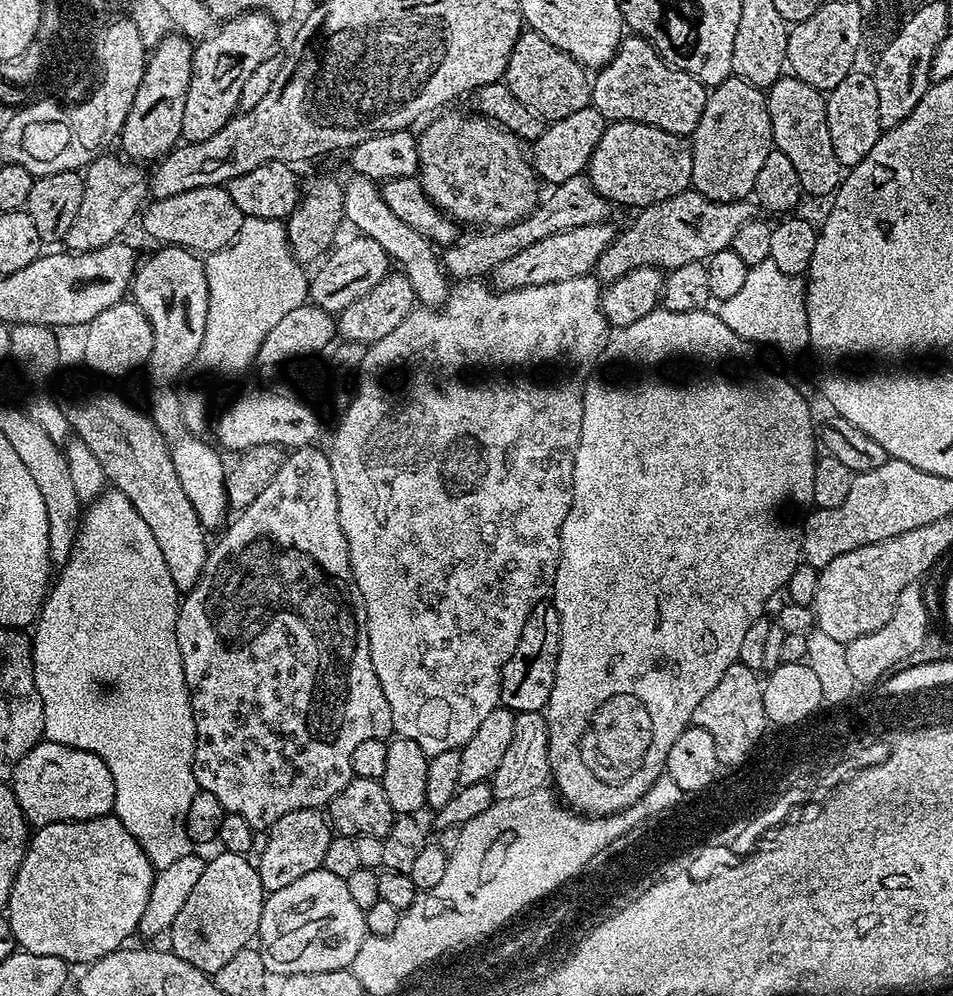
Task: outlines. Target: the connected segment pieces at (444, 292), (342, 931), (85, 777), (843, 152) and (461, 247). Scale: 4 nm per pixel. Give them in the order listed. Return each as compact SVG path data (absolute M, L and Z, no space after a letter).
M355 174L349 175L349 179L343 183L343 217L345 221L350 222L361 235L369 237L372 241L378 242L384 250L386 250L389 259L396 261L402 266L402 274L407 277L411 284L411 288L415 292L417 303L423 307L433 310L439 310L444 307L445 302L449 298L451 287L447 277L442 273L442 268L433 244L427 240L424 235L419 234L414 228L409 227L406 223L402 222L381 196L379 187L375 181L368 180L365 176L357 176Z
M319 868L310 874L302 874L298 882L282 886L282 890L271 893L265 899L258 933L258 951L262 958L262 966L266 966L269 974L276 978L347 969L354 962L366 935L364 913L365 909L354 903L346 880L330 874L325 868Z
M44 740L35 744L24 755L22 762L18 762L18 766L12 771L10 787L25 820L36 828L47 824L65 824L71 820L93 820L99 816L109 815L116 806L114 778L106 766L106 762L102 758L98 758L98 754L81 748L71 748L53 740Z
M853 70L827 93L824 101L826 126L830 130L830 142L834 146L834 158L838 158L841 169L851 170L874 150L882 131L878 122L878 90L874 78L867 71Z
M583 175L570 178L566 182L555 185L551 189L552 192L548 197L541 199L537 203L534 211L517 220L515 224L497 227L495 230L482 230L478 236L461 244L457 243L451 247L447 247L442 254L442 268L445 273L453 281L459 282L465 278L480 278L485 274L491 273L497 266L502 265L510 258L514 258L514 254L518 254L518 250L526 250L526 246L530 246L534 242L538 242L538 238L550 238L550 234L558 234L562 230L570 230L574 226L594 226L595 224L605 223L609 219L608 209L610 209L609 200L594 192L589 185L589 181Z

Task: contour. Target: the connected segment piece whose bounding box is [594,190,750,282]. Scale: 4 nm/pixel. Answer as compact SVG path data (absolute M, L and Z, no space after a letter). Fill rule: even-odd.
M685 190L664 201L641 207L635 213L637 216L629 222L628 228L622 228L610 242L610 246L602 250L602 258L598 258L594 275L601 282L611 282L622 278L635 268L671 270L678 266L686 266L686 262L707 262L714 254L718 254L718 250L732 247L732 239L738 231L738 226L750 219L746 205L748 204L744 202L719 203L708 200L695 190Z

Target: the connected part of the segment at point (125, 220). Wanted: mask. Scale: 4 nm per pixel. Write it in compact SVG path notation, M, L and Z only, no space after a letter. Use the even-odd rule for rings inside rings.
M101 154L83 169L84 189L82 190L82 206L78 206L78 218L76 224L70 226L70 230L66 230L62 244L67 251L70 252L89 252L90 250L98 250L107 244L115 244L121 239L120 231L131 222L137 219L138 213L141 211L142 203L140 199L147 197L150 192L149 185L146 183L146 176L139 172L137 165L132 162L125 162L119 155L108 156L109 154Z

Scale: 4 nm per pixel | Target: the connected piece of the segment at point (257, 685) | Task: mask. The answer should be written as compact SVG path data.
M309 446L306 448L297 448L291 454L285 455L284 464L274 474L273 480L262 490L258 498L246 506L236 517L238 517L236 521L233 519L223 529L222 535L224 537L216 545L214 543L211 545L198 582L193 588L187 589L185 596L188 597L181 604L178 604L178 611L176 612L176 637L178 638L178 650L182 658L184 681L188 687L192 702L192 717L194 718L194 726L196 727L196 753L192 756L192 773L196 776L197 785L203 791L214 794L214 798L218 798L218 802L222 802L225 812L233 812L242 818L246 818L246 822L250 822L250 826L254 830L260 830L260 828L261 830L267 830L271 828L274 822L278 822L278 818L282 818L294 810L302 810L303 808L323 809L328 801L339 794L354 778L352 767L350 766L350 757L354 754L354 749L361 742L366 742L366 738L387 741L393 735L394 729L392 726L392 715L390 714L390 702L386 702L386 694L382 694L382 686L378 682L378 674L374 674L374 662L370 658L367 639L362 635L361 625L360 628L356 625L356 616L352 613L351 606L348 605L347 594L344 593L344 580L346 584L346 565L348 563L348 544L340 529L340 520L336 517L336 491L334 490L334 482L332 481L332 471L328 469L327 457L321 452L321 449L319 452L316 446Z

